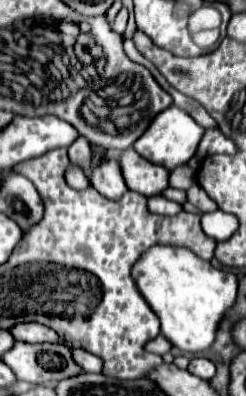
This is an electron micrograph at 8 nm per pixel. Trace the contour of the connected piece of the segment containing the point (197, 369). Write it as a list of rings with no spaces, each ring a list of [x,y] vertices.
[[[194,358],[190,360],[190,366],[188,366],[188,372],[202,378],[202,380],[210,380],[216,372],[214,364],[208,360],[208,358]]]

